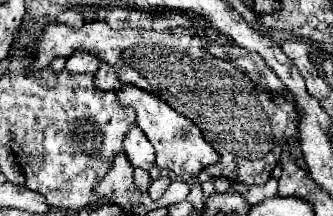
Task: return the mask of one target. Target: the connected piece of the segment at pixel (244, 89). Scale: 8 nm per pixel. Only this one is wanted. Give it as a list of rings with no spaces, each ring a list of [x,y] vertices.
[[[86,22],[84,28],[76,30],[64,24],[46,24],[40,36],[36,36],[34,58],[28,68],[46,68],[52,58],[68,58],[78,48],[112,64],[122,82],[160,94],[168,106],[190,118],[202,130],[204,140],[220,154],[216,164],[204,168],[210,176],[232,178],[248,186],[264,184],[272,176],[274,158],[280,158],[284,142],[302,156],[294,104],[282,94],[272,98],[270,92],[260,88],[260,84],[252,84],[250,76],[230,60],[210,54],[208,46],[192,28],[176,26],[164,32],[140,28],[112,30],[104,22]]]

